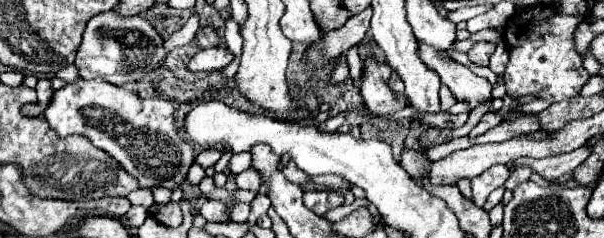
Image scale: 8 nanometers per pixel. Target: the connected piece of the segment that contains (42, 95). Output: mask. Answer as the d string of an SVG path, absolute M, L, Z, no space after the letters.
M39 79L35 91L37 91L37 101L21 107L23 115L27 115L27 117L35 117L35 115L41 114L48 106L53 95L51 83L47 79Z

